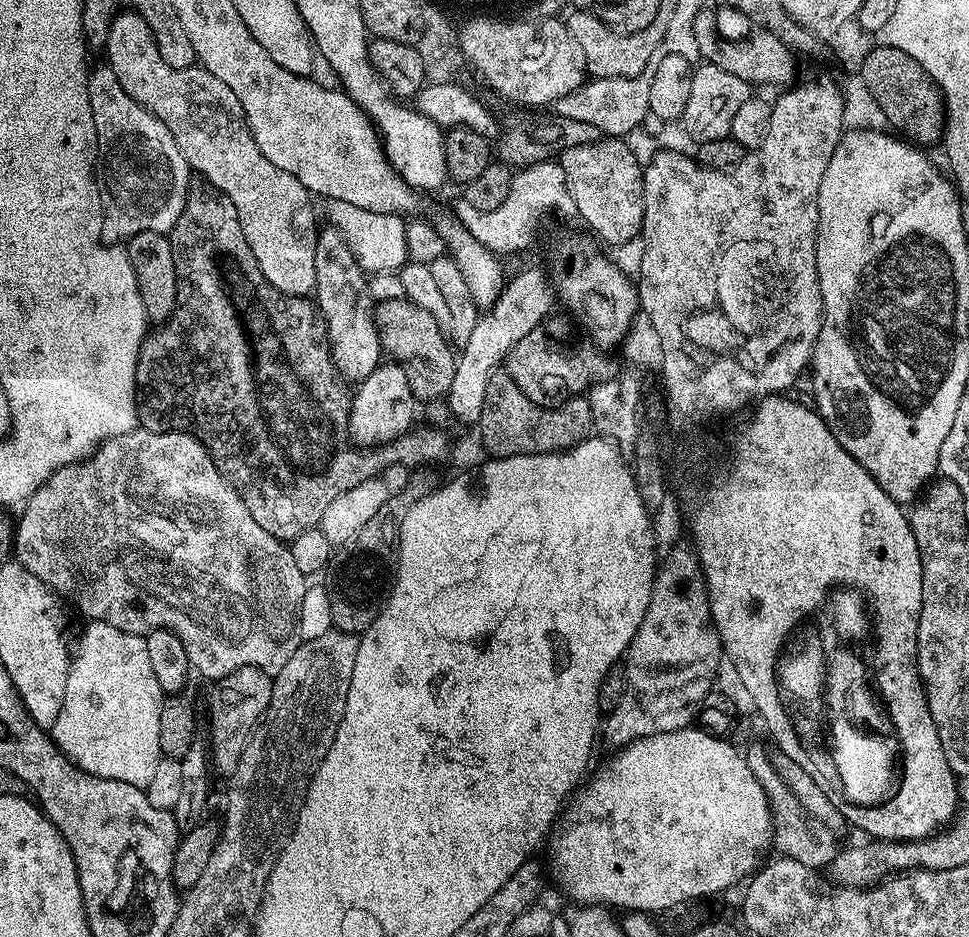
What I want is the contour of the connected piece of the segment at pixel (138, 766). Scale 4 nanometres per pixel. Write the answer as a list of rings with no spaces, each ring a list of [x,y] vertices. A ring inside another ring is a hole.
[[[124,626],[92,628],[88,632],[88,648],[82,649],[80,656],[88,660],[88,700],[65,702],[64,712],[56,716],[56,732],[54,731],[56,747],[82,771],[94,774],[98,778],[137,786],[148,784],[150,777],[154,775],[154,766],[162,759],[158,720],[162,717],[160,707],[166,701],[166,695],[154,678],[145,637],[128,631]]]

